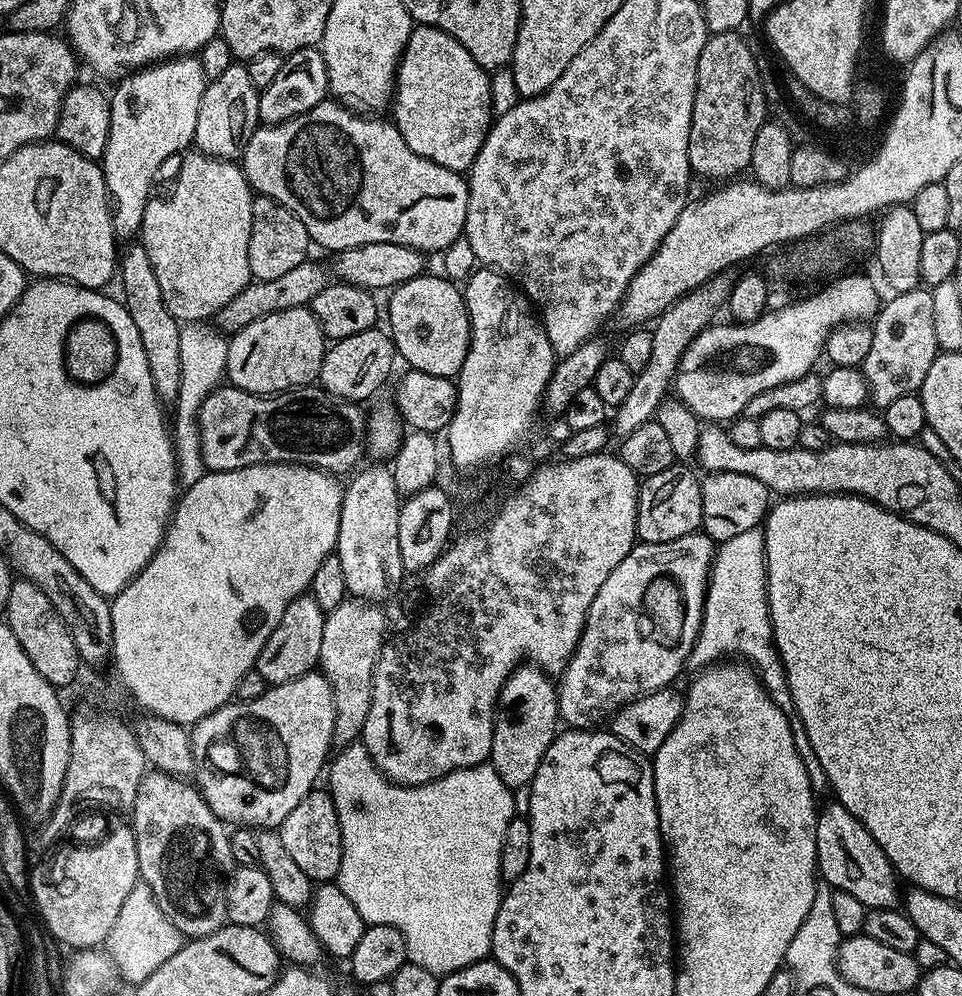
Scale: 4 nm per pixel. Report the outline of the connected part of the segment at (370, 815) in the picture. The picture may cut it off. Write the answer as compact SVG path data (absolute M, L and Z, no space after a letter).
M362 742L345 744L331 757L326 768L326 791L334 802L334 810L338 814L338 826L342 838L342 862L340 863L340 875L338 883L342 894L354 902L354 910L362 914L365 925L381 924L382 926L394 926L402 934L406 942L408 960L418 966L430 970L430 974L441 978L451 972L462 970L479 960L489 959L492 950L492 935L494 934L494 918L498 918L500 909L500 897L502 895L502 881L500 878L500 859L502 858L502 838L506 838L506 826L517 815L516 800L513 789L498 778L491 763L485 762L473 768L454 770L434 782L426 782L418 786L407 788L405 784L395 784L393 780L386 779L378 770L378 766L370 758L366 746Z

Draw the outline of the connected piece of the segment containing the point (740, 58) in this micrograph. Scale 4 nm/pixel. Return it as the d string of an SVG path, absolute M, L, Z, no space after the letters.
M739 31L734 32L717 32L709 35L706 46L702 46L702 58L698 58L698 78L696 79L696 93L694 94L694 110L690 118L690 138L688 139L688 164L693 170L693 173L698 177L705 176L708 180L720 180L716 182L728 182L739 172L747 173L752 163L752 151L754 150L754 137L758 135L758 130L766 122L766 111L762 90L760 89L762 74L760 68L756 65L756 56L752 53L752 48L746 41L740 37Z

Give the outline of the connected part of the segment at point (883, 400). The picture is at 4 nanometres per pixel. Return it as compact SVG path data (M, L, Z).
M923 287L889 295L872 322L873 345L861 364L867 380L869 399L883 408L903 394L919 391L926 373L939 353L934 335L934 298Z

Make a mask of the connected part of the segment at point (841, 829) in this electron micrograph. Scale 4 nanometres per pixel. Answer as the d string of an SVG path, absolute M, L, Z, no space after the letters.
M839 802L831 803L825 808L823 805L816 813L816 866L823 883L829 884L837 892L854 894L854 898L858 898L858 902L862 902L869 910L897 907L902 900L902 887L900 888L901 881L890 858L886 858L882 846L874 842L870 830L866 830L866 826L862 826L862 822L858 822L858 818L854 818L854 814L846 810L846 806Z

